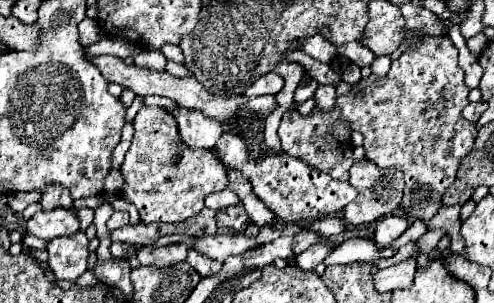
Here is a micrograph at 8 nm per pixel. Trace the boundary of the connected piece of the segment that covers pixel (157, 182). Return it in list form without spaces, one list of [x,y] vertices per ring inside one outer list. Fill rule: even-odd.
[[[144,105],[134,119],[132,145],[124,157],[120,173],[124,177],[124,185],[118,193],[118,197],[122,197],[124,201],[130,201],[138,209],[142,223],[154,223],[154,221],[180,223],[180,221],[186,221],[204,209],[206,195],[224,191],[228,187],[228,173],[226,173],[224,165],[220,165],[220,161],[212,155],[212,151],[206,151],[206,149],[194,151],[188,145],[184,145],[184,141],[180,141],[178,129],[176,129],[176,119],[172,119],[172,115],[166,109],[148,107],[148,105]]]

